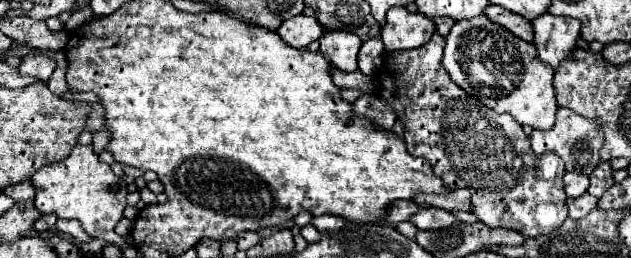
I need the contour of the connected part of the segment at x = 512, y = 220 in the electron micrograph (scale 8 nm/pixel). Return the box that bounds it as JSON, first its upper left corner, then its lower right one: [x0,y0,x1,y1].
[380,39,566,237]

